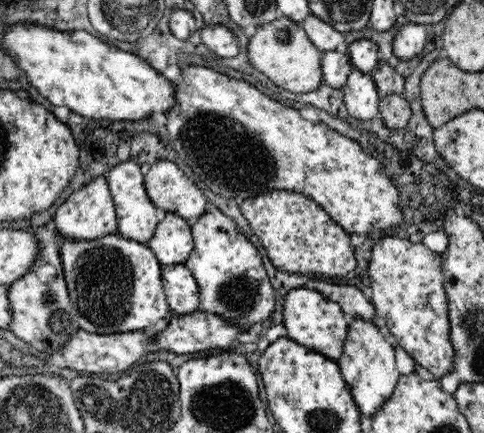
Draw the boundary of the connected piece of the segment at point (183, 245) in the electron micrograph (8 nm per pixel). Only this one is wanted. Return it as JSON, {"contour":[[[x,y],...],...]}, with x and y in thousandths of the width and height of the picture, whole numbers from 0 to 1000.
{"contour":[[[349,492],[333,508],[308,552],[306,573],[322,589],[333,614],[380,610],[401,573],[399,543],[390,513],[374,506],[366,494]]]}

